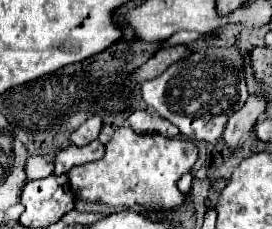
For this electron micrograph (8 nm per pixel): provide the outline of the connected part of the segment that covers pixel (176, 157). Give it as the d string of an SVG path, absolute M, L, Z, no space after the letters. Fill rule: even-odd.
M122 125L116 129L114 137L104 145L106 153L102 159L76 165L68 171L68 181L70 189L76 195L78 201L88 201L88 203L102 203L110 207L146 207L150 213L164 213L164 211L176 211L178 207L184 205L184 193L178 189L178 181L182 175L190 173L190 169L196 163L198 149L196 143L190 143L190 139L168 139L158 133L134 133L130 125Z

